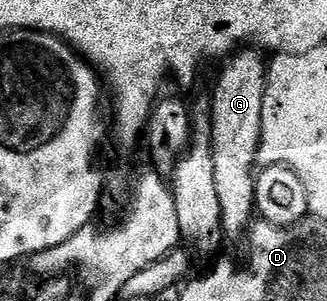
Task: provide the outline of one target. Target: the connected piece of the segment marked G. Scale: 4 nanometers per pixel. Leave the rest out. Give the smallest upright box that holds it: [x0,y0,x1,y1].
[210,49,268,236]

